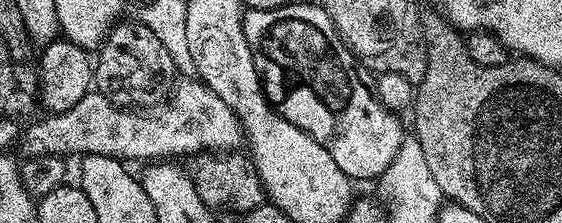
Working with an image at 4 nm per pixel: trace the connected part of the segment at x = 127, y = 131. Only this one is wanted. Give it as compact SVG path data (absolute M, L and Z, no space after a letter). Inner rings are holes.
M183 76L170 87L162 105L150 112L143 108L116 106L98 92L86 94L69 108L69 112L43 116L28 130L26 127L17 146L24 150L27 158L42 154L100 154L120 160L171 160L176 157L174 154L194 156L204 152L231 152L244 138L239 117L231 111L229 104L201 80Z

